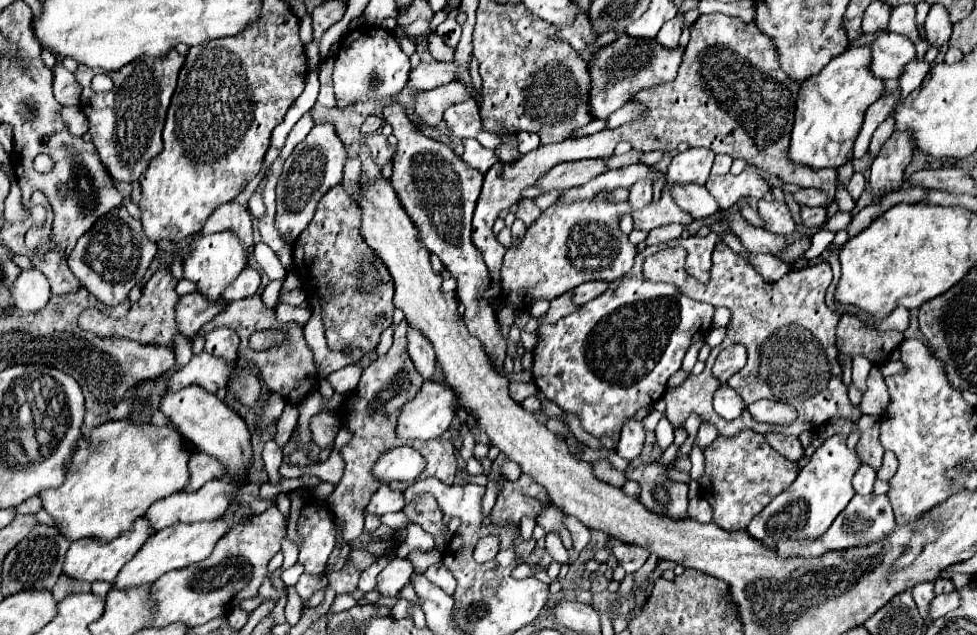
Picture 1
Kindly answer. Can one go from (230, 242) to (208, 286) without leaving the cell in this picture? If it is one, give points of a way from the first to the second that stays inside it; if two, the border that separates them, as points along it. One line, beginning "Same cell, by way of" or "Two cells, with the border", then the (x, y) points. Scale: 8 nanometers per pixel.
Same cell, by way of (214, 264)

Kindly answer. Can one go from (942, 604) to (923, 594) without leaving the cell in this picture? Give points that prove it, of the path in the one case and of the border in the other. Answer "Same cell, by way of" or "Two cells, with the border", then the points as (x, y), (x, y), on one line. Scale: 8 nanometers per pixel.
Two cells, with the border (931, 621), (929, 619), (929, 616), (926, 616), (926, 612), (929, 603), (936, 597), (936, 595)

